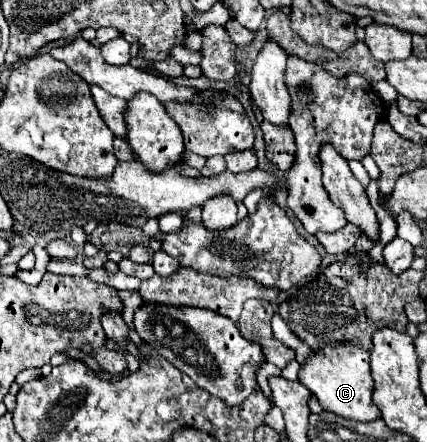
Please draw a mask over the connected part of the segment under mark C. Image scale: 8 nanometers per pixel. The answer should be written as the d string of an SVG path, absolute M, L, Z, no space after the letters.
M350 344L320 348L306 360L298 374L298 380L318 398L324 410L334 412L336 416L358 422L370 422L380 418L380 412L372 402L374 380L370 374L370 352L362 348Z

